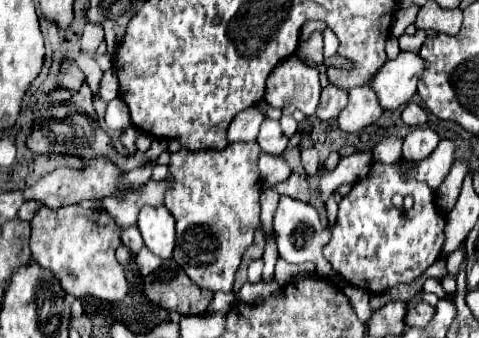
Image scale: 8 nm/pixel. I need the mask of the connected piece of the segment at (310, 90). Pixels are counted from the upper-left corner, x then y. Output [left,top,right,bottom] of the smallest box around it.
[265,56,321,116]

